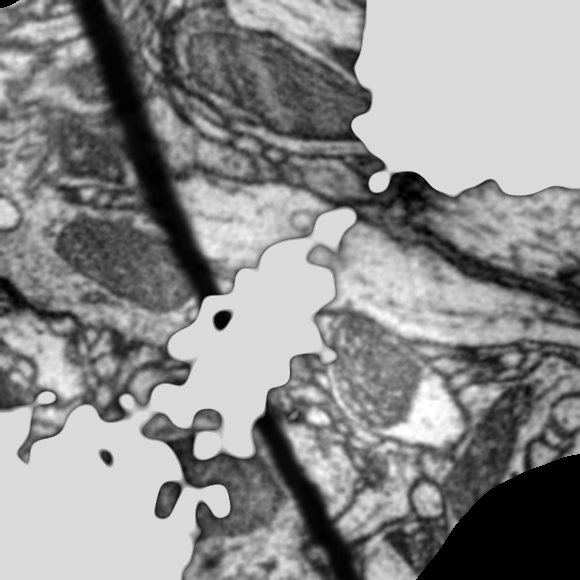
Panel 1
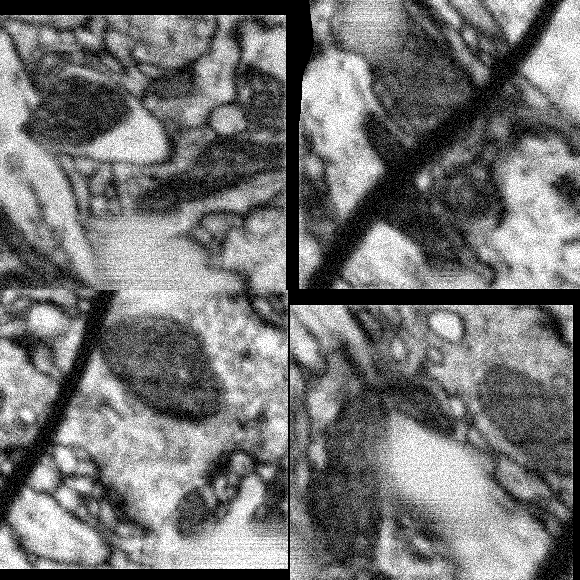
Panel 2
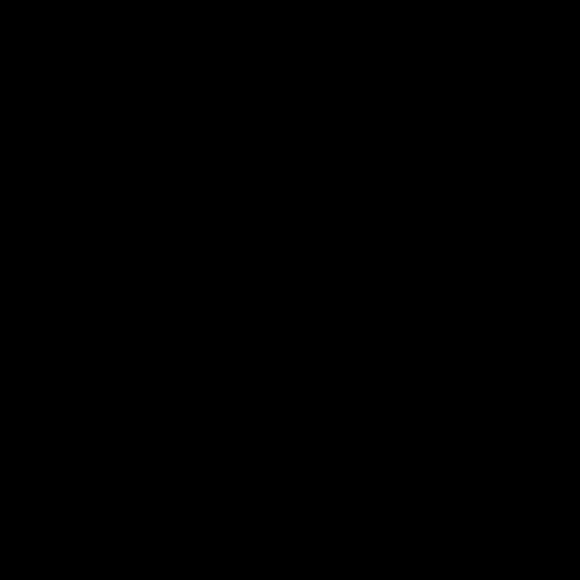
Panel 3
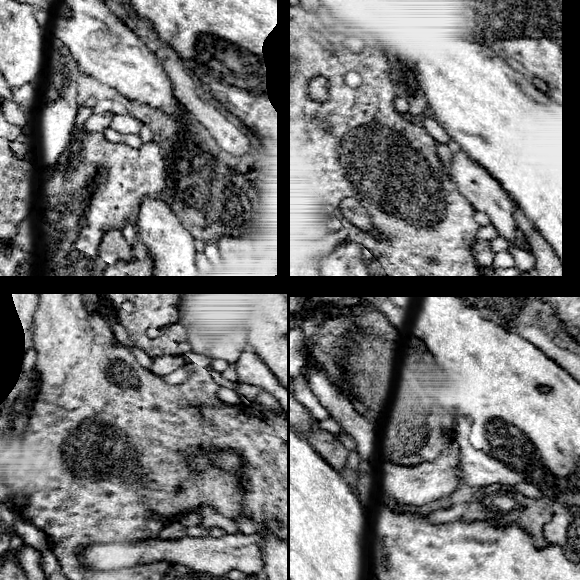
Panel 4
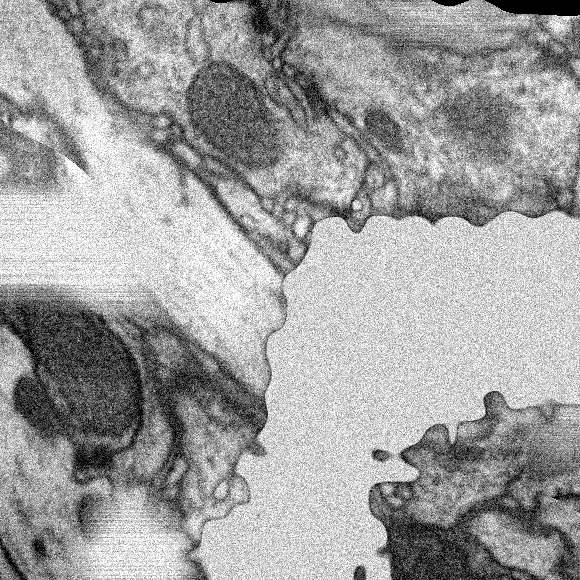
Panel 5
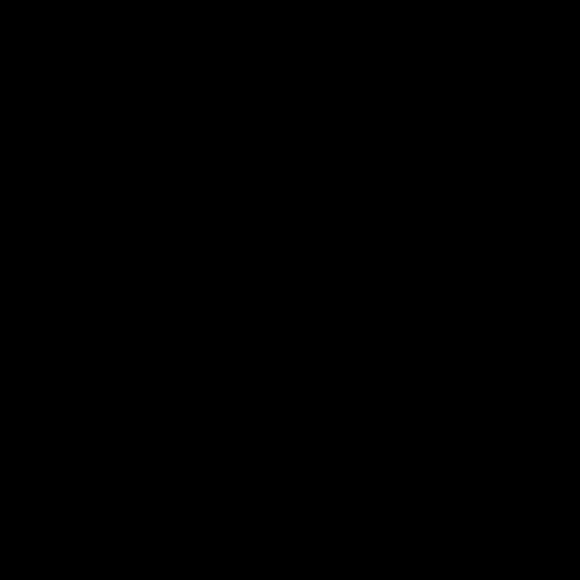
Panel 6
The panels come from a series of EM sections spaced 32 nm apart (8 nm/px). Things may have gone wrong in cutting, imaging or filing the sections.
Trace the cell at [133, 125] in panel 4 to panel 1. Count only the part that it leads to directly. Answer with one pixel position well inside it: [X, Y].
[514, 358]

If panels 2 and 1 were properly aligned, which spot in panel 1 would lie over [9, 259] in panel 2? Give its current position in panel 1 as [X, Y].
[541, 279]

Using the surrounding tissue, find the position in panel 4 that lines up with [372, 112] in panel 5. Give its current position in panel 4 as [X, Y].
[108, 364]

